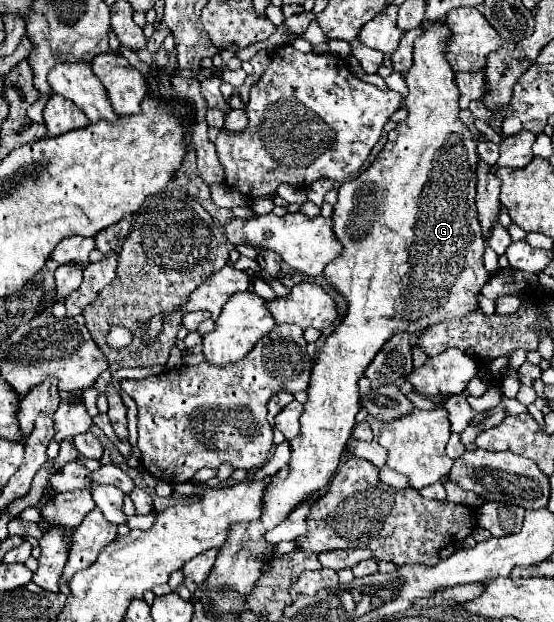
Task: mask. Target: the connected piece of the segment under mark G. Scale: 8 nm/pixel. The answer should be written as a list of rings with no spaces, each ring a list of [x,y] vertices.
[[[443,19],[439,21],[433,21],[429,27],[421,27],[423,33],[415,39],[415,51],[413,51],[413,67],[409,69],[407,73],[407,87],[409,87],[409,95],[405,97],[405,109],[409,111],[407,119],[403,123],[397,123],[397,127],[389,133],[389,139],[385,143],[385,147],[381,149],[381,153],[375,157],[375,161],[355,179],[351,181],[345,181],[339,185],[339,201],[335,203],[335,211],[333,211],[333,229],[335,229],[335,235],[337,239],[341,241],[343,245],[343,253],[331,261],[327,267],[325,267],[325,277],[327,281],[349,301],[349,309],[347,309],[347,315],[345,319],[341,321],[341,325],[325,339],[321,351],[319,351],[319,359],[315,361],[315,367],[313,367],[313,373],[311,373],[311,381],[309,381],[309,389],[307,389],[307,403],[303,405],[305,411],[301,415],[301,421],[303,421],[303,429],[301,433],[289,441],[289,447],[291,447],[291,459],[289,463],[279,469],[271,481],[267,483],[265,487],[265,495],[263,495],[263,513],[259,517],[259,521],[243,521],[239,525],[231,525],[231,533],[225,541],[225,545],[219,549],[219,555],[217,555],[217,561],[215,561],[215,569],[211,569],[211,581],[207,581],[207,585],[219,585],[219,589],[231,589],[231,591],[237,591],[239,595],[243,595],[245,599],[249,597],[249,593],[253,591],[255,587],[255,581],[267,573],[269,569],[269,561],[275,557],[275,545],[267,545],[267,541],[263,541],[265,533],[271,531],[275,525],[279,525],[283,519],[289,517],[289,513],[293,513],[311,493],[315,491],[325,491],[331,477],[335,475],[335,469],[339,465],[339,459],[341,459],[341,453],[351,437],[351,431],[355,427],[355,415],[359,413],[359,385],[357,381],[363,377],[367,365],[373,361],[375,353],[383,347],[383,343],[395,335],[395,333],[423,333],[423,329],[435,325],[435,323],[441,323],[443,319],[451,319],[451,317],[463,317],[471,311],[475,311],[479,305],[477,305],[477,293],[481,291],[481,287],[489,281],[489,275],[483,267],[483,251],[485,251],[485,239],[481,235],[481,227],[479,227],[479,221],[477,221],[477,209],[475,209],[475,183],[477,183],[477,177],[475,177],[475,167],[477,167],[477,141],[475,137],[471,135],[471,131],[467,129],[467,125],[457,117],[459,115],[459,89],[455,85],[455,73],[449,65],[449,61],[445,59],[445,49],[447,49],[447,41],[451,39],[451,31],[449,27],[445,25]]]

